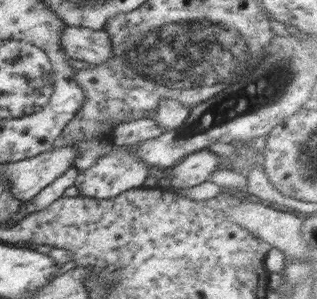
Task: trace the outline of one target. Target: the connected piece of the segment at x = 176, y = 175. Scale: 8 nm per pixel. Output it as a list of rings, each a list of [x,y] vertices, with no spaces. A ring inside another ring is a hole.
[[[199,150],[185,156],[181,163],[177,163],[167,178],[171,179],[176,188],[187,189],[211,180],[211,176],[222,165],[219,156],[209,150]]]

